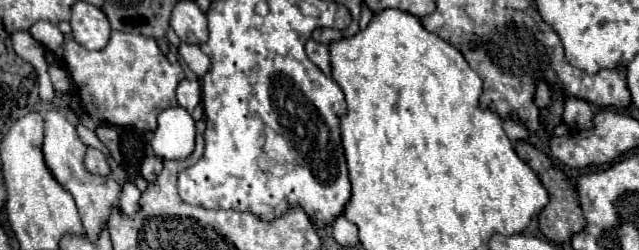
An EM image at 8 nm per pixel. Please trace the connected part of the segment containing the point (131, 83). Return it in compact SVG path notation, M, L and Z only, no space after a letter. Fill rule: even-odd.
M112 31L110 43L100 51L88 51L88 49L80 47L74 39L70 39L64 45L64 61L66 61L66 69L72 77L72 81L76 85L76 91L82 99L82 105L90 117L96 117L104 123L118 125L118 127L130 125L140 131L156 131L156 117L164 109L176 105L176 87L184 79L182 67L178 63L170 63L158 49L156 41L152 41L150 37L134 35L134 33Z

